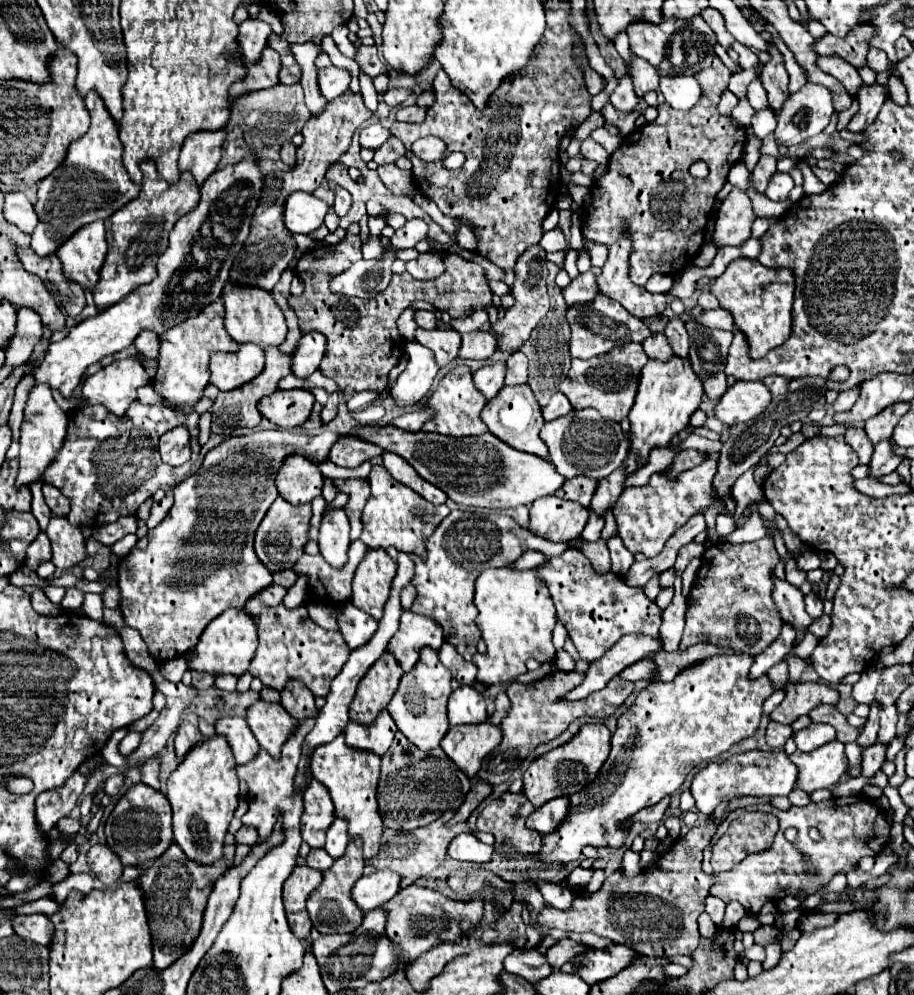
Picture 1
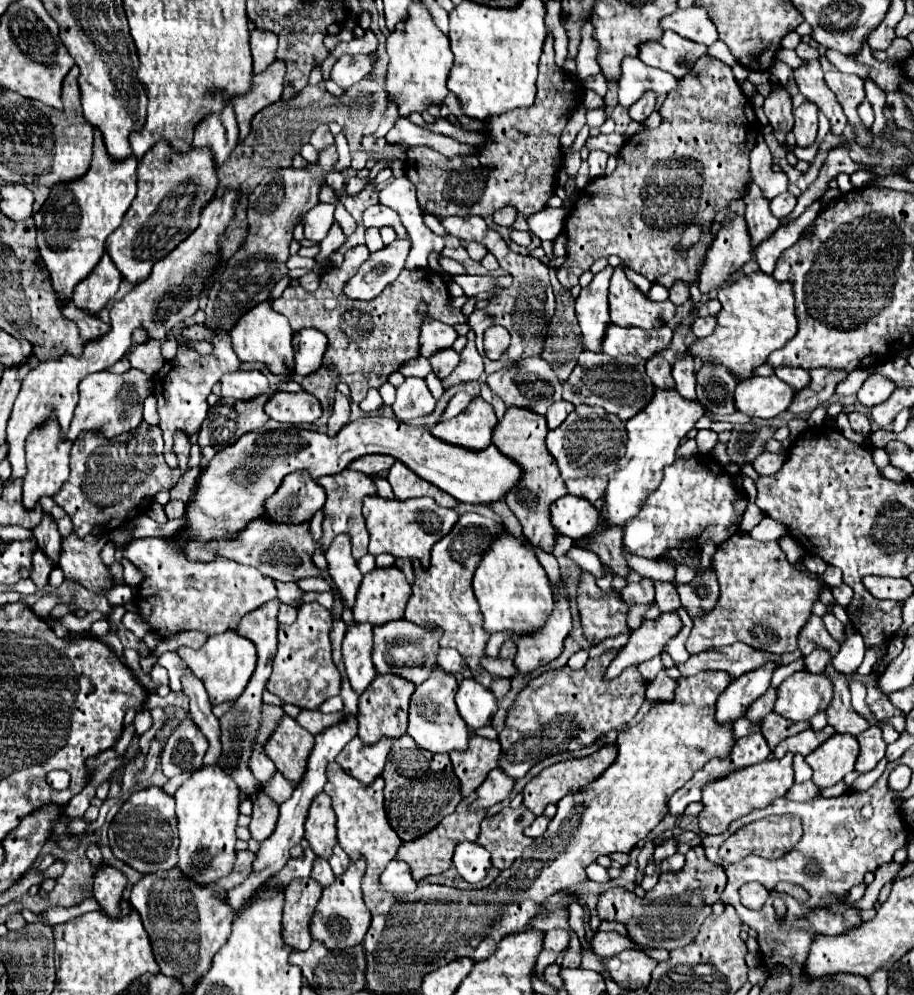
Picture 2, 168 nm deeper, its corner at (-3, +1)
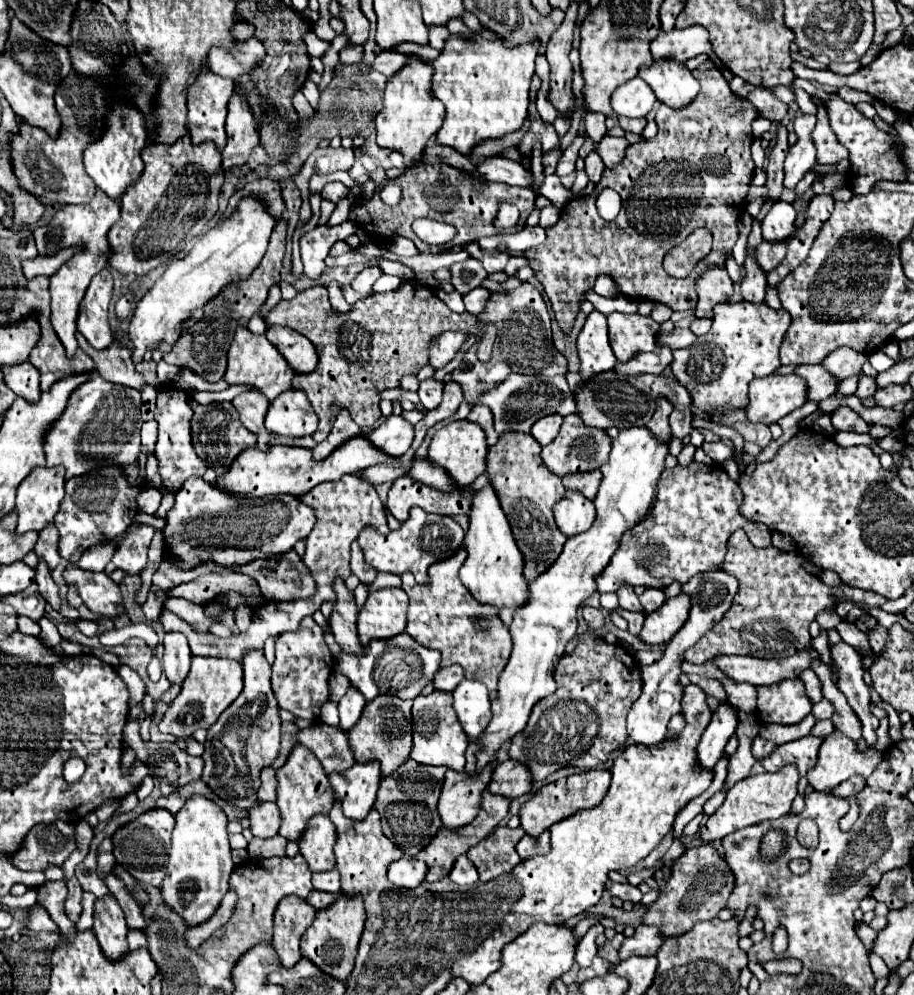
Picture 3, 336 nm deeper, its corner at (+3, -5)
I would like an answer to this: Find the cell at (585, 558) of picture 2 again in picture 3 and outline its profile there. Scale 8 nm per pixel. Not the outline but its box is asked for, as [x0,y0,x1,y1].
[595,461,773,593]

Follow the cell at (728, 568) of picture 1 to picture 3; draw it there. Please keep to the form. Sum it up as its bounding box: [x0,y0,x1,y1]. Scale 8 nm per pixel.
[685,531,887,665]

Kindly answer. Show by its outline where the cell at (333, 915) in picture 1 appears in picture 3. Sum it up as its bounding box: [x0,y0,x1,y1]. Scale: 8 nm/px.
[301,893,365,979]

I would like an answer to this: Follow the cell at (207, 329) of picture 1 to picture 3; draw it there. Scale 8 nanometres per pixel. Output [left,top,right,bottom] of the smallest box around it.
[155,387,207,489]

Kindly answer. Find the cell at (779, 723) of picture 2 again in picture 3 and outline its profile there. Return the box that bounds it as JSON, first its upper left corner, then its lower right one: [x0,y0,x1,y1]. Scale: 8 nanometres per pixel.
[759,715,815,745]

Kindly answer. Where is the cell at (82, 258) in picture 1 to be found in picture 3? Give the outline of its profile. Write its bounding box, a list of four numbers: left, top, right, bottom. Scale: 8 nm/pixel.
[77,269,113,349]

